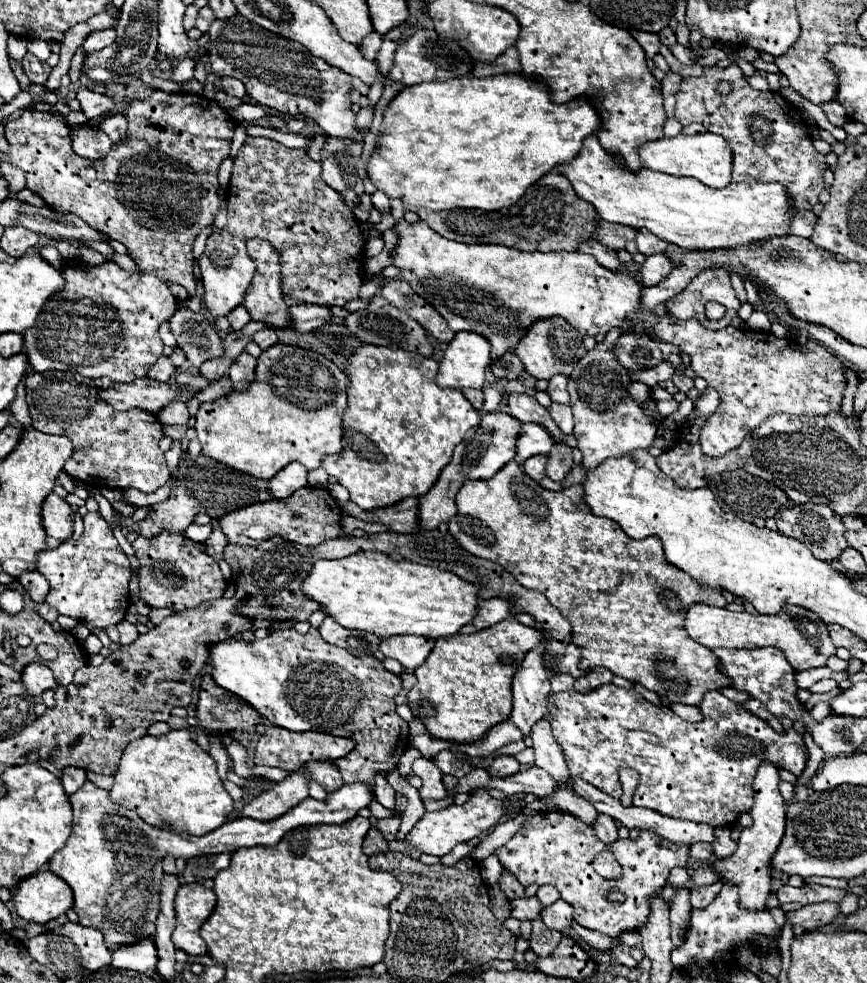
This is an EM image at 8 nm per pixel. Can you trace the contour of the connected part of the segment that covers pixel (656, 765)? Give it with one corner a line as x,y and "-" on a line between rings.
614,684
600,686
598,690
590,690
586,694
578,694
576,690
550,694
548,708
558,706
550,714
552,734
560,744
568,770
572,776
584,778
588,784
606,792
612,798
622,796
622,784
618,770
622,766
636,768
640,774
638,788
634,792
634,806
650,808
658,814
702,822
710,826
732,826
736,824
742,812
748,812
752,806
752,778
762,760
774,760
778,768
786,768
796,776
802,774
806,766
806,748
798,744
798,734
794,730
786,730
786,734
774,732
768,722
744,710
740,704
728,700
720,692
712,690
704,694
704,702
700,702
702,720
686,722
672,708
656,706
644,700
636,690
618,688

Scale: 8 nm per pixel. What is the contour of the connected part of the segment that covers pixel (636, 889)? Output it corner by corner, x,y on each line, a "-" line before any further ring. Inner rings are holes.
544,810
526,818
518,834
500,846
494,854
522,886
552,884
560,896
574,906
574,920
580,926
614,938
626,930
638,930
646,922
650,908
648,896
662,890
674,866
688,864
688,852
688,846
676,846
652,830
642,830
640,838
636,840
626,838
604,844
594,836
592,826
584,824
576,816
562,810
-
604,850
610,850
622,864
624,876
620,880
606,880
596,874
592,862
-
612,890
622,892
626,900
620,904
610,902
608,894

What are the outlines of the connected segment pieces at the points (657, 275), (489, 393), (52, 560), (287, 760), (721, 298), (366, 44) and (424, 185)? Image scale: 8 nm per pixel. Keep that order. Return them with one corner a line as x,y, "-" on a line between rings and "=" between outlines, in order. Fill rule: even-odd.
652,254
640,268
640,280
644,286
654,286
662,282
672,272
672,262
664,254
=
484,388
485,401
481,408
485,412
493,412
497,409
500,402
502,402
502,394
494,388
=
98,512
84,516
84,532
80,538
68,538
54,550
42,550
38,554
38,572
50,582
46,604
56,608
58,614
72,616
96,628
116,626
124,620
130,606
130,562
=
270,726
258,740
254,762
264,766
276,766
282,770
298,770
298,766
310,760
338,760
354,750
354,746
356,742
352,738
338,738
324,732
290,732
286,728
=
710,268
710,270
704,270
702,274
698,274
686,286
686,290
682,290
674,298
670,298
666,302
666,306
682,322
696,318
708,330
722,330
726,326
730,326
732,318
738,314
740,300
734,294
728,270
-
710,300
720,302
720,304
726,306
726,316
722,320
708,320
704,316
704,304
710,302
=
372,32
368,38
364,38
360,50
364,58
368,60
375,60
378,50
380,50
380,44
382,44
382,36
378,32
=
498,74
498,76
488,76
488,78
454,78
446,82
422,82
422,84
404,88
388,104
384,112
384,122
380,128
378,154
374,152
368,162
368,176
372,178
378,190
388,194
390,198
400,198
406,208
428,208
434,212
448,210
448,208
502,210
502,208
510,208
512,204
516,204
528,186
538,182
544,174
552,172
558,164
566,164
572,158
576,158
582,148
584,138
588,138
590,134
596,134
600,124
602,122
600,122
598,110
594,110
594,104
590,102
590,98
574,98
566,104
554,104
550,102
550,92
546,90
546,84
542,84
542,80
528,78
522,74

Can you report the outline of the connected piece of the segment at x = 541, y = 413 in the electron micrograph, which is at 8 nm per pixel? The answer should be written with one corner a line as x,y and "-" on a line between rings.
508,394
508,408
510,414
522,422
538,422
550,430
550,434
556,438
556,442
562,442
564,436
558,430
556,422
550,418
550,412
538,404
538,400
530,394

